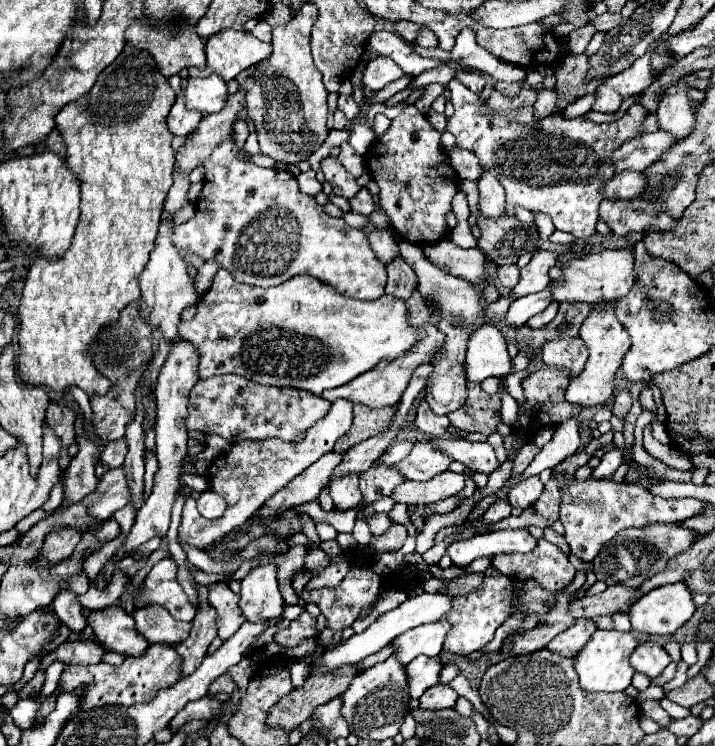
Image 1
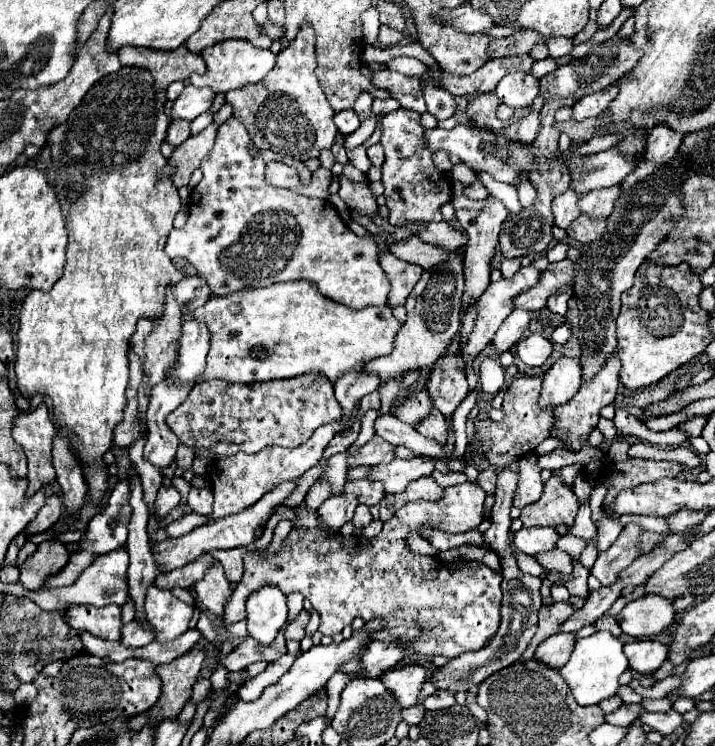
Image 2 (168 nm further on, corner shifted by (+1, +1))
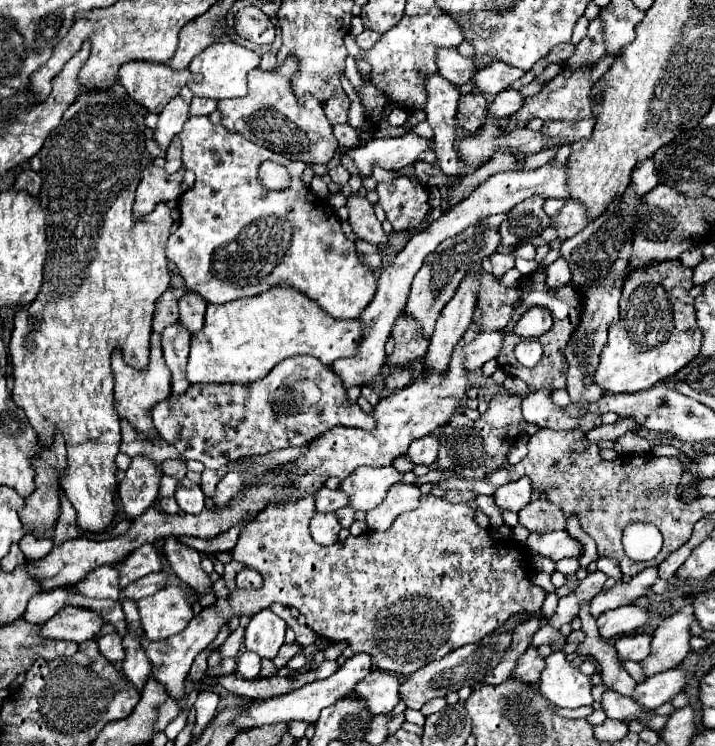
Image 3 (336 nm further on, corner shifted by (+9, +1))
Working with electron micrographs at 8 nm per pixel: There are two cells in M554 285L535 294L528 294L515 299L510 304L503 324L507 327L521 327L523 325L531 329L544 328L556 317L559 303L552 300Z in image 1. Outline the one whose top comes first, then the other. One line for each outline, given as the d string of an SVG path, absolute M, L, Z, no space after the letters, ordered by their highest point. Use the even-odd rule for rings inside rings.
M552 284L540 292L515 299L510 304L507 315L503 319L503 324L512 328L525 325L531 317L543 312L554 301L552 300L553 289L554 285Z
M553 301L543 312L539 312L539 314L535 314L535 316L531 317L525 326L531 329L540 329L544 328L545 325L550 324L553 319L556 317L559 309L559 303Z

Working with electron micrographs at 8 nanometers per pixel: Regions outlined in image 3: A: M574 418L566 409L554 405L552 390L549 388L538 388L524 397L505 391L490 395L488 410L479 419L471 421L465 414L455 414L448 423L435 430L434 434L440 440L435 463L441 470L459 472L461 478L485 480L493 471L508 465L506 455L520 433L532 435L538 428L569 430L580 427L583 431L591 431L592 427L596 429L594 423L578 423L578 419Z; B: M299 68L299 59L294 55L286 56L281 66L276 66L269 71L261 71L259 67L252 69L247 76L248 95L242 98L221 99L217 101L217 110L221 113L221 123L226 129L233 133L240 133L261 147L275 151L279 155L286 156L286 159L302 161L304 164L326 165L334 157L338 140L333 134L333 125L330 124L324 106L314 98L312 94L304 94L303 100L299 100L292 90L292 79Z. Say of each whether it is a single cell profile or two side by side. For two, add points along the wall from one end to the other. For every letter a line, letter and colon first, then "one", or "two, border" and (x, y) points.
A: two, border (523, 397), (520, 405), (521, 414), (528, 422), (539, 427)
B: one

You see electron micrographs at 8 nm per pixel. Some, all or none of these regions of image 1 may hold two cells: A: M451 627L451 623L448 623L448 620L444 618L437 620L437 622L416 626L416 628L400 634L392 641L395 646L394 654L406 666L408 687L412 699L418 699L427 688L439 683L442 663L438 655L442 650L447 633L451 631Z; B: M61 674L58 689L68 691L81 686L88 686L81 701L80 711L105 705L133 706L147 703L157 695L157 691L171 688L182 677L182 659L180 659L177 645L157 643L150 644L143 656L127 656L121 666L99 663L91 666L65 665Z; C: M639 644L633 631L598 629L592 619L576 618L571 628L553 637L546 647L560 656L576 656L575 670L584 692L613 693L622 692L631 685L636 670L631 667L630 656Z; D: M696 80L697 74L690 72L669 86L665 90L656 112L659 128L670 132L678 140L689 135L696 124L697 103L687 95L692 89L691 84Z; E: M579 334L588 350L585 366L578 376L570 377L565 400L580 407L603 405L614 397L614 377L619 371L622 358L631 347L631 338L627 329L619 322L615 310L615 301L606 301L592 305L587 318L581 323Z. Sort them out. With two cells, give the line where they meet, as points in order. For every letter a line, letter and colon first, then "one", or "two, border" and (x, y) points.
A: two, border (437, 655), (418, 655), (406, 667)
B: one
C: two, border (597, 628), (586, 642), (576, 655)
D: one
E: one

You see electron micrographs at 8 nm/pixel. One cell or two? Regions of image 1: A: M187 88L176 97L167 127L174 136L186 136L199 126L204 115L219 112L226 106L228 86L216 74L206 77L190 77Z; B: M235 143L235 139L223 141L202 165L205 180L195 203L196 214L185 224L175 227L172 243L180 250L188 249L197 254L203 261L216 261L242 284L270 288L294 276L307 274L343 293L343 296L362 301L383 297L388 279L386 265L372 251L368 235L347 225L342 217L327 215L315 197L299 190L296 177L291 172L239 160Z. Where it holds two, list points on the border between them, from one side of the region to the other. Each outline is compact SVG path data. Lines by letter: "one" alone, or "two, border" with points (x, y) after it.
A: two, border (184, 91), (184, 103), (191, 110), (198, 110), (203, 115)
B: one

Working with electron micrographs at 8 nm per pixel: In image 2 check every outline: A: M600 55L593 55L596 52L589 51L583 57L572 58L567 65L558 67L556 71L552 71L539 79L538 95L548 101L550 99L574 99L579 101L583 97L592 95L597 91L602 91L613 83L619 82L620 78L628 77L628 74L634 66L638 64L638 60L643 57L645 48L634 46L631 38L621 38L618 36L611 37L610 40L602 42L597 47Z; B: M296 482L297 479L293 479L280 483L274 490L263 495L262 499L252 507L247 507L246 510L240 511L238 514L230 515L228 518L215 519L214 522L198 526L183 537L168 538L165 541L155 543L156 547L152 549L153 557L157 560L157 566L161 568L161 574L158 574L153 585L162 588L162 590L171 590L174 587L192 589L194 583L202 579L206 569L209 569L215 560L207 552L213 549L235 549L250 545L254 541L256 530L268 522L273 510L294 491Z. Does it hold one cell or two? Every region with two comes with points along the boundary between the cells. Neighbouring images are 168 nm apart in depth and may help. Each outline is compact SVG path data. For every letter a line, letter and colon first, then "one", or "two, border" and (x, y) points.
A: one
B: two, border (206, 552), (177, 568), (161, 572)

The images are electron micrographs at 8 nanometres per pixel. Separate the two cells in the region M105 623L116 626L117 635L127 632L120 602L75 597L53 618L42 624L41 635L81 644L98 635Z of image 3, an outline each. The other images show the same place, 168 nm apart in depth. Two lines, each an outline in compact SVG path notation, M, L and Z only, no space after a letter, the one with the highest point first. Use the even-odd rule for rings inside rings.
M75 597L71 606L90 608L100 613L100 616L104 618L105 623L112 623L116 626L117 635L123 636L127 632L127 625L124 622L124 616L120 602L111 602L106 599L90 599Z
M69 605L42 624L41 635L81 644L95 638L104 624L104 618L97 611Z

